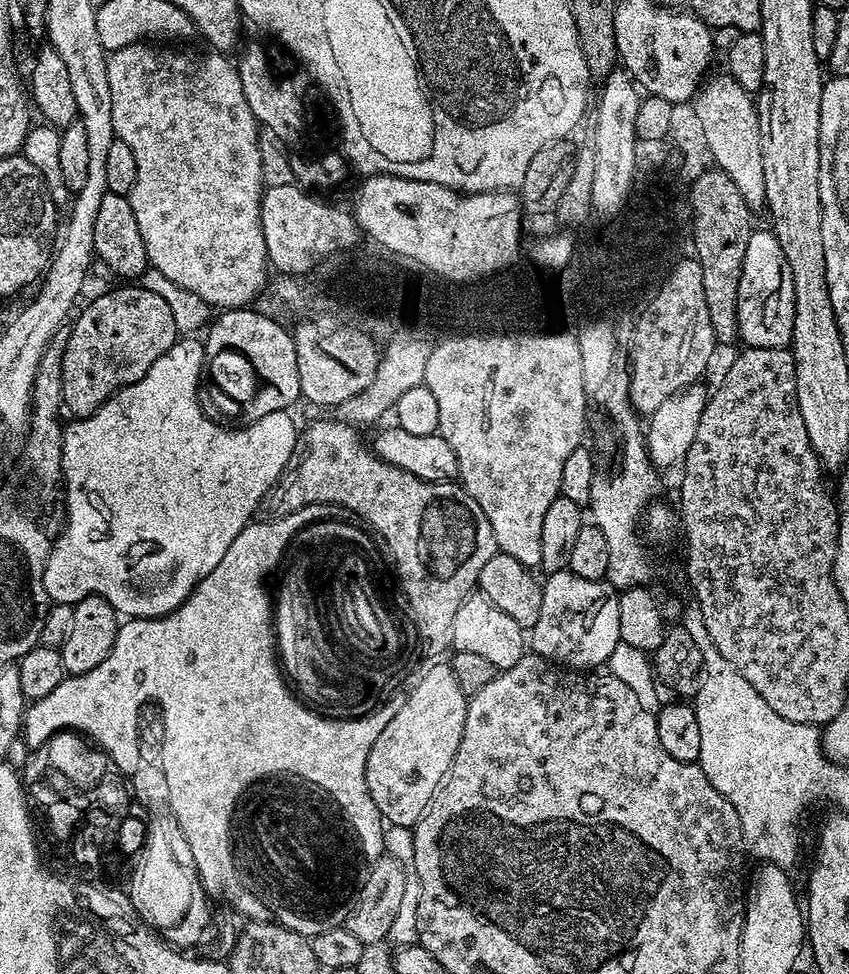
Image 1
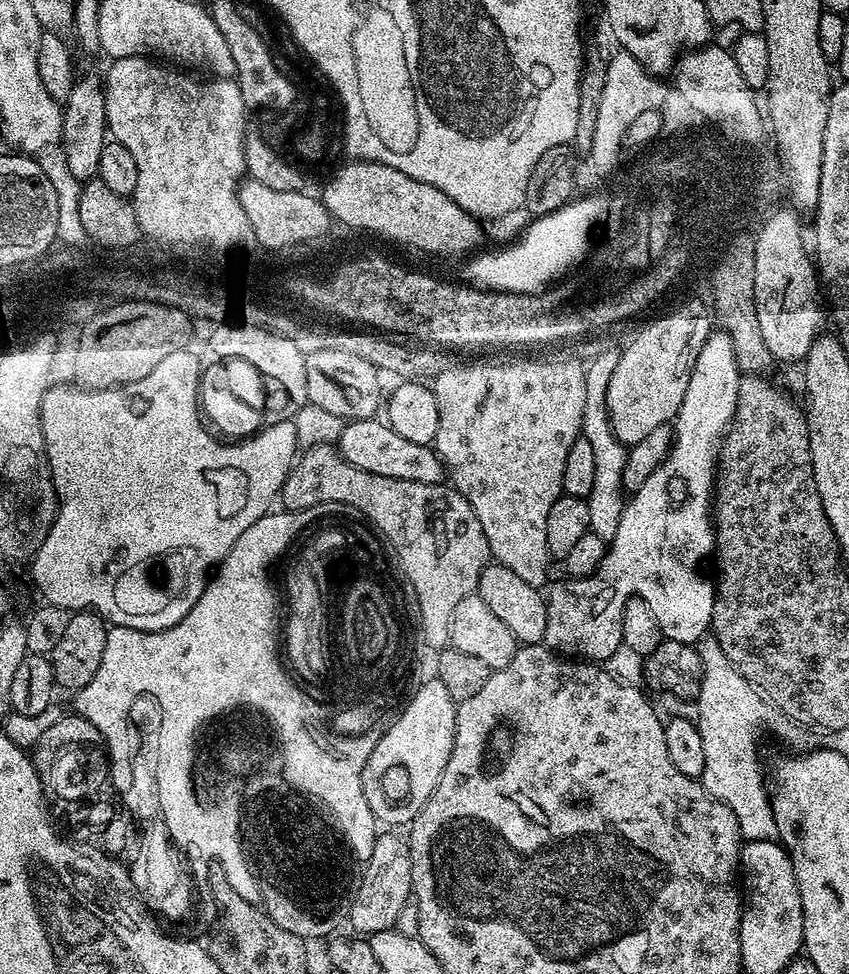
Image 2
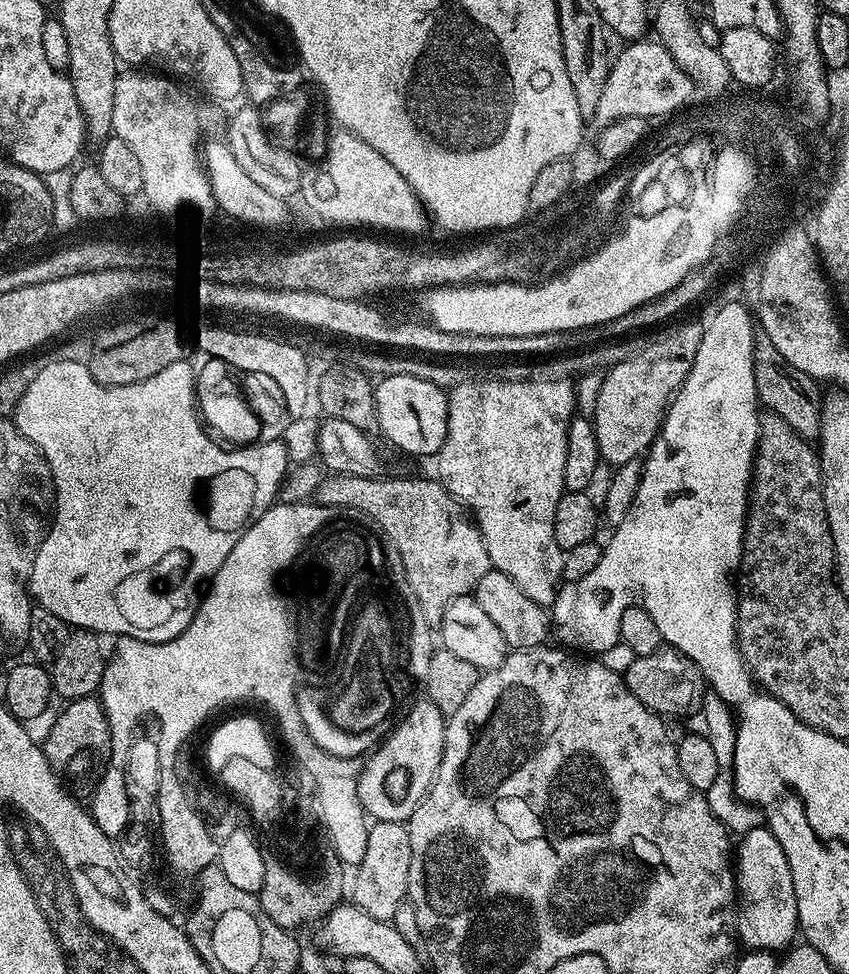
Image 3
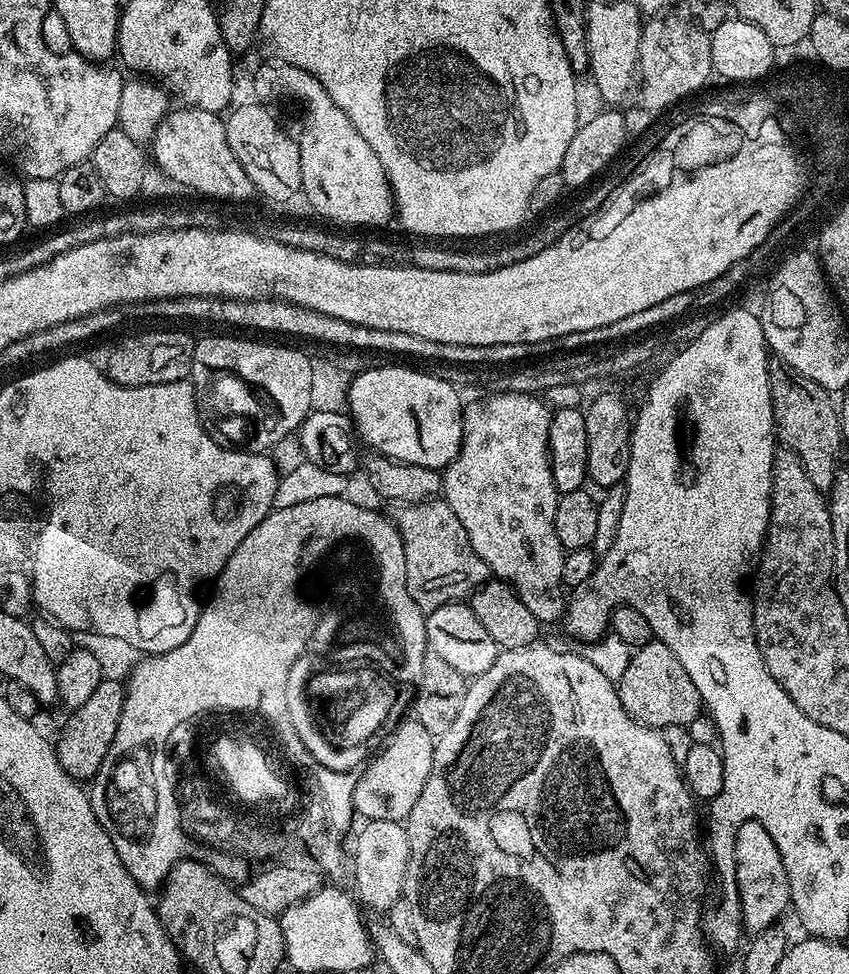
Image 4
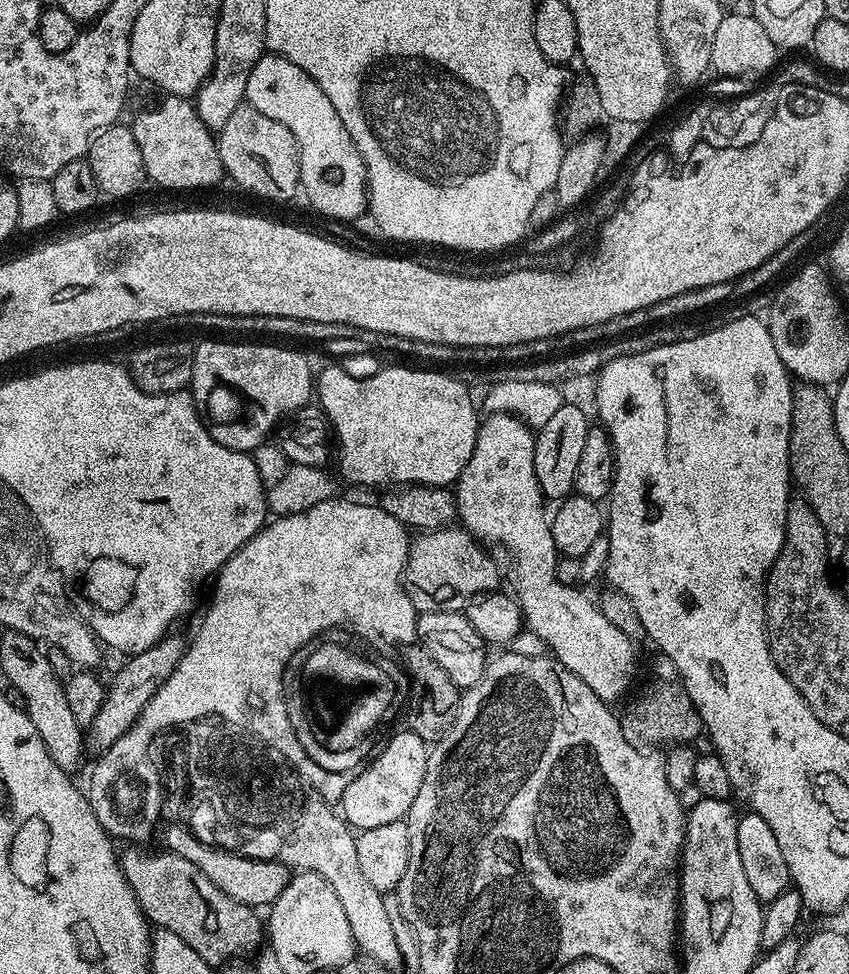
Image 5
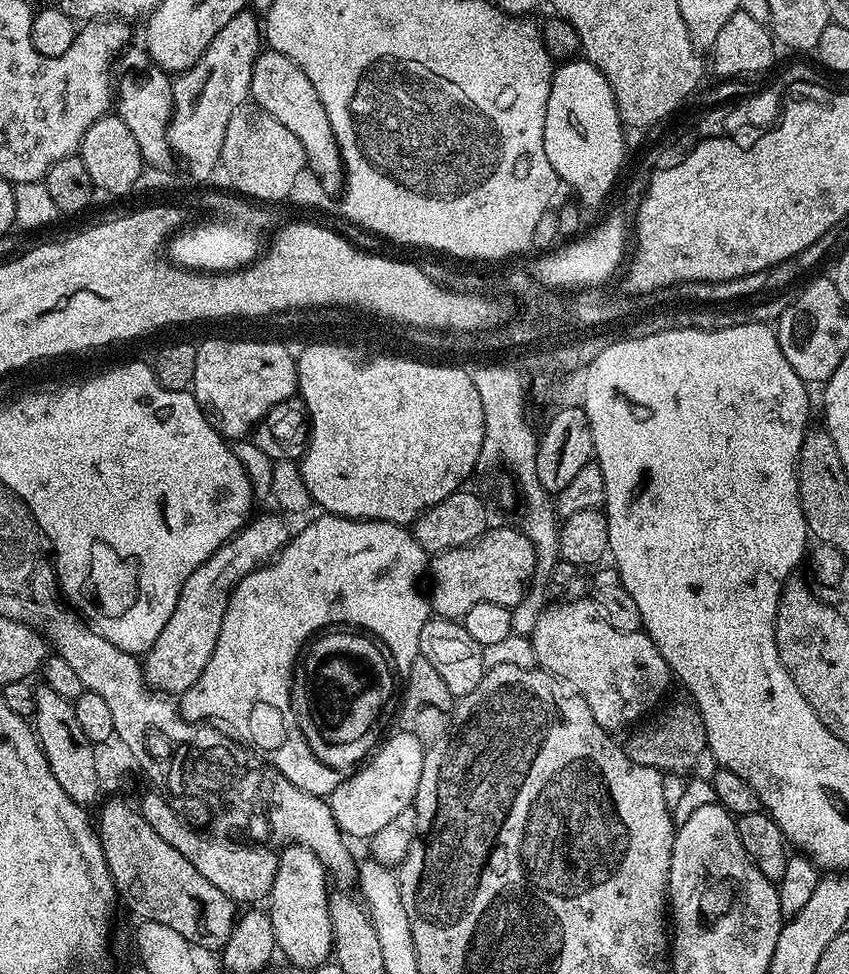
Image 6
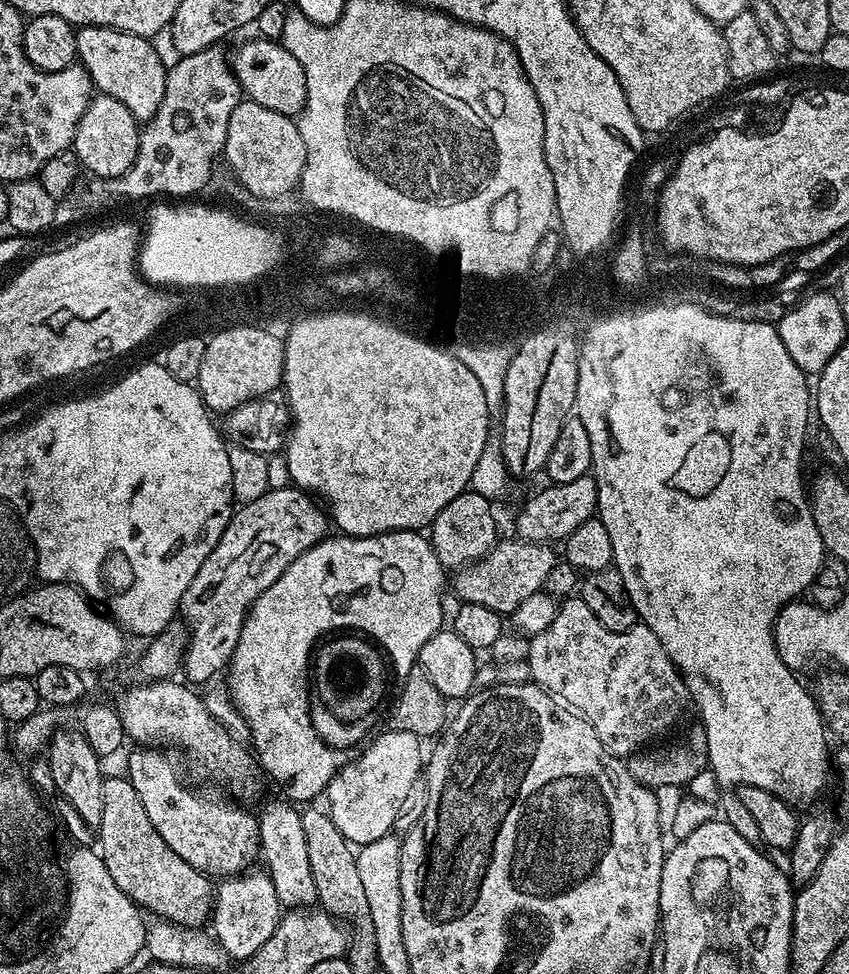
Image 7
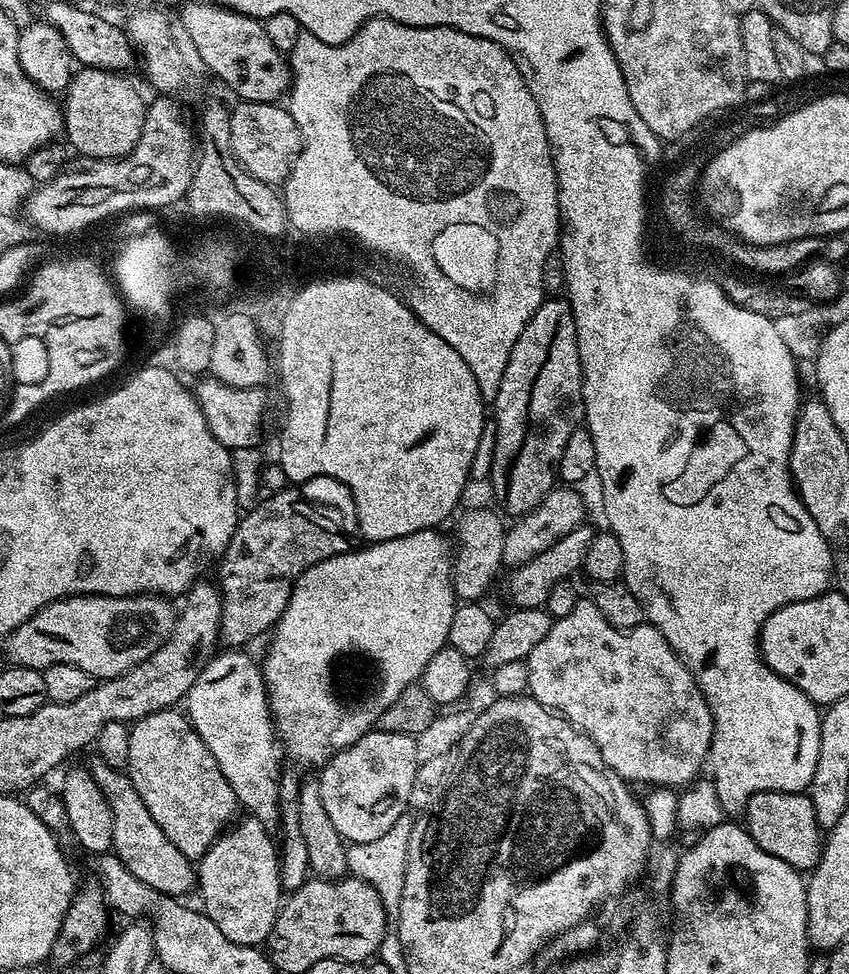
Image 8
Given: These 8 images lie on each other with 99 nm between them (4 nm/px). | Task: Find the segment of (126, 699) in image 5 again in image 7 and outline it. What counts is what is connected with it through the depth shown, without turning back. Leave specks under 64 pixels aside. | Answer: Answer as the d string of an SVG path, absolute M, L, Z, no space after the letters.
M289 486L284 489L269 488L266 494L262 494L262 498L254 498L254 502L249 504L240 504L233 511L222 538L218 538L218 546L214 546L202 566L198 566L190 586L186 586L180 599L179 615L182 620L184 616L183 623L188 634L182 672L189 676L187 679L193 685L204 684L215 672L223 673L227 669L253 602L270 586L274 586L274 582L288 569L290 562L294 562L294 558L298 558L306 550L310 550L310 546L329 535L329 517L323 511L320 513L315 503L317 501L303 488Z

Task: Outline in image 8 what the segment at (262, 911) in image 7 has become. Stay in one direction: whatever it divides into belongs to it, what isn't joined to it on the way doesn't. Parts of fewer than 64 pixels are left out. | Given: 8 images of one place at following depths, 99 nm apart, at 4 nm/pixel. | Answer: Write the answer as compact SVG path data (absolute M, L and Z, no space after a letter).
M245 815L243 819L237 819L199 859L198 892L200 888L200 896L204 899L204 915L211 918L214 926L218 926L218 930L222 930L222 934L226 934L230 942L260 946L272 935L276 915L282 911L280 857L278 844L272 841L272 836L268 833L271 832L269 825L258 822L258 818L250 815Z

